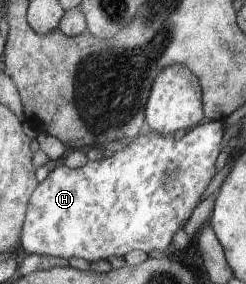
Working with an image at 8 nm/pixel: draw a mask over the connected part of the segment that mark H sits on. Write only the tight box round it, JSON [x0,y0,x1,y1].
[22,122,225,262]

